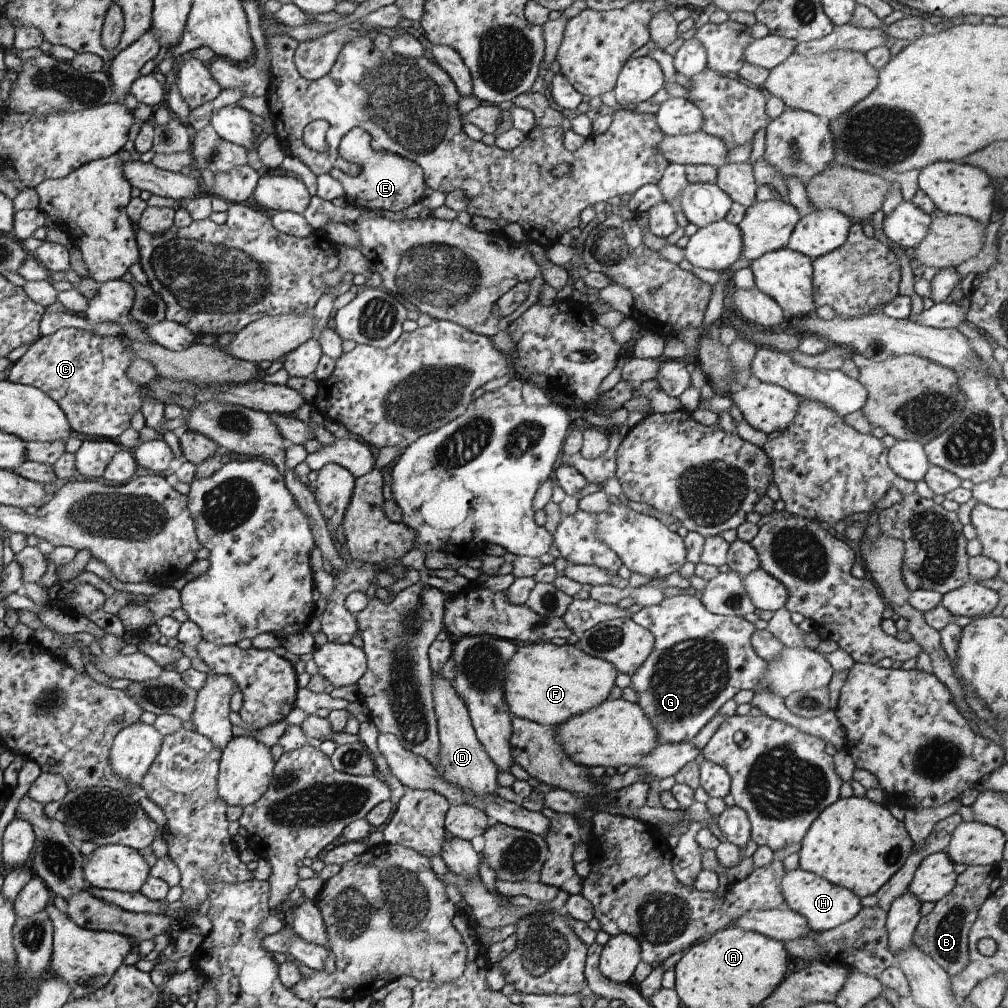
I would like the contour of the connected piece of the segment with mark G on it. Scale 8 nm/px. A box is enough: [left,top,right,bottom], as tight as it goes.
[630,595,845,751]

